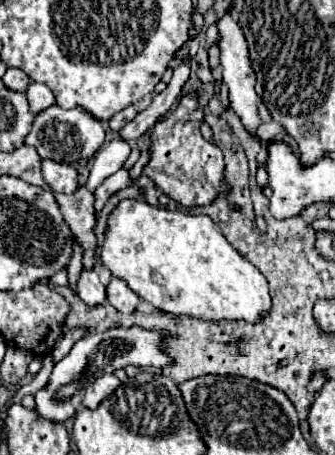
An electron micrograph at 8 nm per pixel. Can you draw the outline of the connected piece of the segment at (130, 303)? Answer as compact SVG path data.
M111 279L107 285L107 301L121 313L131 313L135 311L139 297L129 289L129 285L121 279Z

